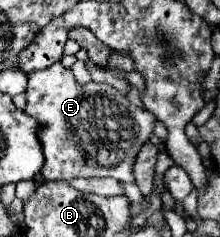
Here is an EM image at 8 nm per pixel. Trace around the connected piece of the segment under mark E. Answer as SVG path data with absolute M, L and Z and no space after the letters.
M61 62L49 68L35 70L29 74L27 82L27 108L25 114L33 116L39 124L37 136L43 146L45 164L41 168L45 180L73 180L73 178L91 178L91 176L111 176L119 182L135 182L133 178L133 162L141 150L141 146L151 138L157 118L147 110L141 110L137 104L131 104L125 96L117 94L107 84L89 82L85 86L77 84L73 72L61 66Z

